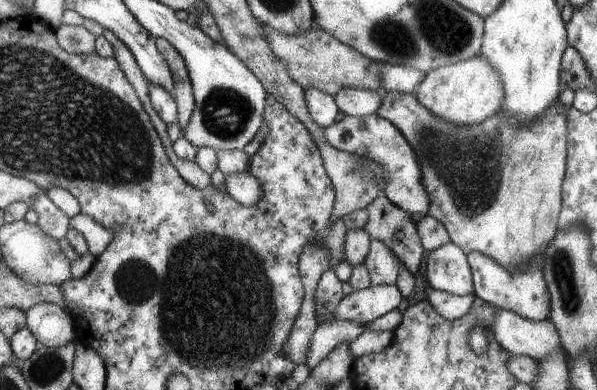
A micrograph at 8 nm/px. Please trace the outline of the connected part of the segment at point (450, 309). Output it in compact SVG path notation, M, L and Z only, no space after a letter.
M427 276L423 279L426 287L426 300L434 307L434 310L444 318L453 320L462 317L472 305L476 295L474 293L465 296L457 296L446 293L440 289L434 289L429 283Z

